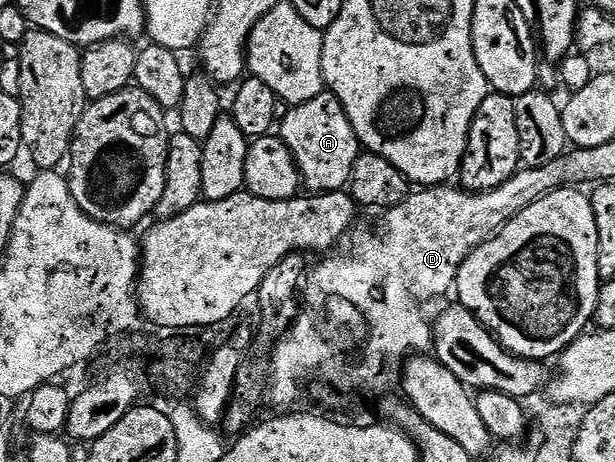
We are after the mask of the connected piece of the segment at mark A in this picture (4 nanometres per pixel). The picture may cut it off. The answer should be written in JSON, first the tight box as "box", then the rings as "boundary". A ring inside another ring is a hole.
{"box":[279,92,359,192],"boundary":[[[322,92],[286,111],[279,118],[279,141],[289,149],[289,154],[296,162],[304,189],[309,192],[340,191],[349,181],[359,153],[359,143],[337,98]]]}

